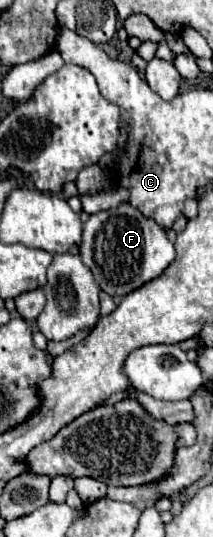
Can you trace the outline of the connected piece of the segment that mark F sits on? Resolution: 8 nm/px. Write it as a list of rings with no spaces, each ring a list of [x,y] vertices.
[[[122,203],[114,209],[90,215],[82,233],[80,257],[104,293],[124,297],[156,279],[174,261],[174,245],[152,219],[146,219],[132,205]]]

